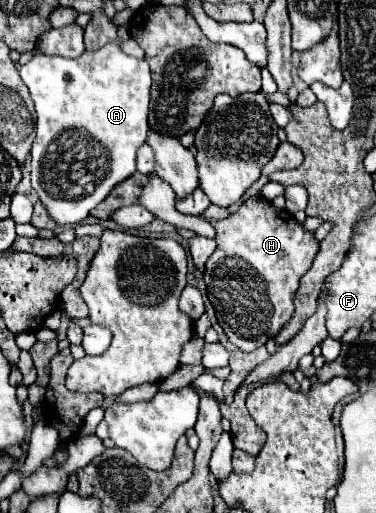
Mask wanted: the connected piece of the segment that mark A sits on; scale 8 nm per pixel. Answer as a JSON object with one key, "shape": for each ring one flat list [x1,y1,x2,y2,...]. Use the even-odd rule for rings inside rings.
{"shape":[[115,38,111,40,109,44,105,44,103,48,99,50,85,50,79,58,75,60,67,60,67,58,59,58,59,56,45,56,45,54,37,54,33,56,27,64,19,66,19,74,21,74,21,80,25,82,25,86,29,88,31,92,31,98,33,98,33,104,35,104,35,110,37,110,37,136,33,142,33,148,31,148,31,184,39,196,39,200,47,206,49,214,55,218,57,224,61,226,69,226,69,224,79,224,83,218,89,216,89,212,101,204,109,194,111,190,127,180,137,168,135,168,135,156,137,156,137,150,145,144,147,140,147,134,149,134,149,126,147,126,147,112,149,112,149,88,151,88,151,72,149,72,149,66,145,60,137,60,129,54,125,54,121,50,121,44,123,40,121,38]]}

